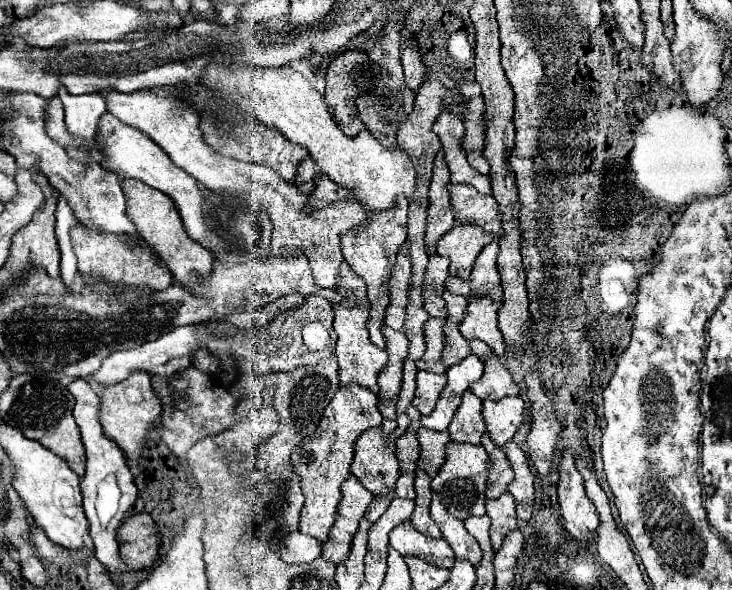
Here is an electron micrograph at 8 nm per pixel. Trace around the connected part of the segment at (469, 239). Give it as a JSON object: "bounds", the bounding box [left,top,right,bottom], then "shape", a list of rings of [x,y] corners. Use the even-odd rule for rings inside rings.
{"bounds":[437,224,493,280],"shape":[[[461,224],[451,228],[441,240],[437,242],[437,252],[451,260],[449,272],[463,280],[469,278],[471,268],[479,256],[479,252],[493,240],[491,234],[485,234],[481,228],[471,224]]]}

